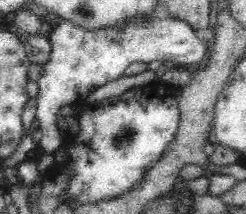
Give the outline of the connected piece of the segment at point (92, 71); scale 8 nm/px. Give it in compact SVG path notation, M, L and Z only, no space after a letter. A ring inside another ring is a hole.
M142 17L140 21L130 21L130 25L124 25L124 29L106 27L106 29L82 29L80 25L74 25L65 19L59 19L58 25L49 33L48 41L51 45L50 59L42 64L43 74L38 78L38 94L36 97L36 114L39 121L39 129L42 130L42 139L38 147L46 153L56 152L64 140L60 135L60 127L56 125L59 119L58 111L64 105L85 104L88 96L97 87L102 87L110 81L116 81L123 77L123 73L133 63L150 63L151 61L173 61L175 64L194 65L198 63L206 53L206 41L196 35L196 30L184 20L170 17Z

